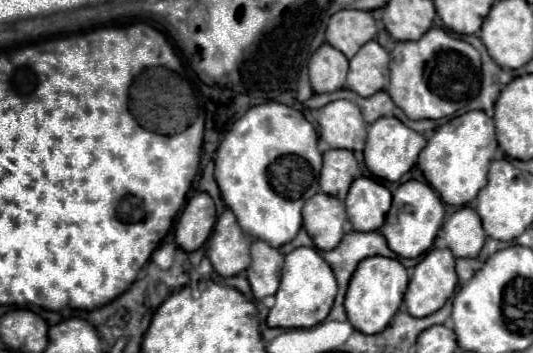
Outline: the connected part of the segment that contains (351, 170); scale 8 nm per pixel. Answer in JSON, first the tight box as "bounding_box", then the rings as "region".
{"bounding_box":[320,150,358,200],"region":[[[326,150],[324,152],[324,166],[320,172],[322,192],[344,200],[356,176],[358,176],[358,162],[350,150]]]}

